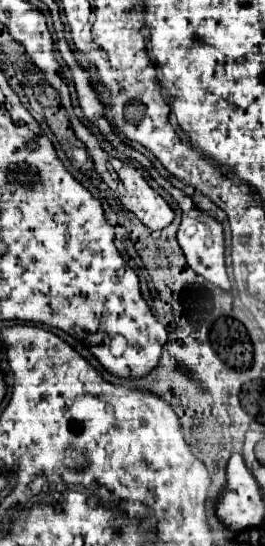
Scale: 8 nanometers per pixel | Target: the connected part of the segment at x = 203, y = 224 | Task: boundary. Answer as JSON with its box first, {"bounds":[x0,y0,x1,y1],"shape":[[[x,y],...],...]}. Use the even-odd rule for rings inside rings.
{"bounds":[140,155,230,291],"shape":[[[142,155],[142,159],[140,159],[140,163],[142,163],[142,167],[152,175],[152,179],[154,179],[166,193],[170,193],[170,195],[174,197],[174,201],[176,201],[176,203],[180,205],[180,209],[182,209],[182,223],[180,223],[180,227],[178,227],[178,243],[180,243],[180,249],[182,249],[188,265],[190,265],[198,275],[202,275],[206,281],[210,281],[212,285],[218,285],[220,289],[226,289],[226,291],[228,291],[228,289],[230,289],[230,281],[228,281],[226,265],[224,265],[224,231],[222,231],[222,225],[220,225],[216,219],[204,215],[202,211],[198,211],[198,209],[194,207],[194,203],[190,201],[190,197],[186,197],[180,189],[172,187],[164,177],[160,177],[160,173],[152,167],[152,163],[150,163],[144,155]]]}

